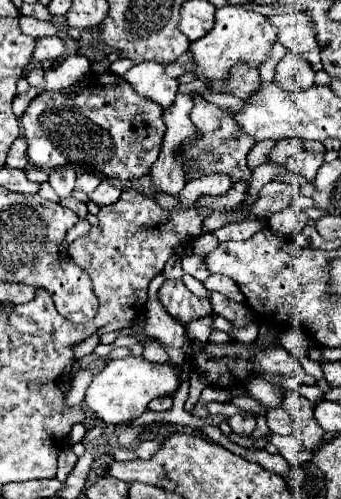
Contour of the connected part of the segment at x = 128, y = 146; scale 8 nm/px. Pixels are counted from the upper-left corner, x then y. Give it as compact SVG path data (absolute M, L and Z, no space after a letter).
M110 72L92 74L78 86L36 96L20 120L28 142L26 156L32 166L42 170L68 166L76 174L86 172L114 180L146 176L160 154L166 132L162 108L138 96L122 76Z

